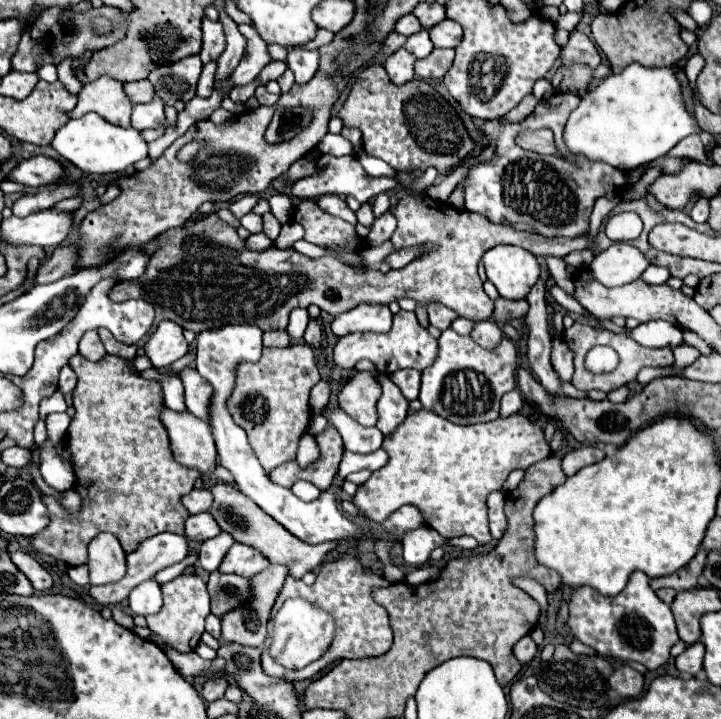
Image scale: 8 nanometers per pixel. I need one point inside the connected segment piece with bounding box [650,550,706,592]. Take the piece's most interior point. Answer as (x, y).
(687, 579)

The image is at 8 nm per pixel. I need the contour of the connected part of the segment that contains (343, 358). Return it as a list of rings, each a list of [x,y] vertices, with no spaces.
[[[400,310],[396,316],[394,316],[394,326],[388,334],[348,334],[348,336],[342,336],[338,338],[336,346],[334,346],[334,362],[346,370],[354,368],[356,362],[360,362],[362,358],[370,360],[376,370],[380,374],[386,374],[390,376],[392,372],[400,370],[400,368],[414,368],[414,370],[424,370],[426,366],[434,364],[438,356],[438,340],[432,338],[428,334],[426,328],[420,326],[418,318],[414,312],[406,312],[406,310]]]

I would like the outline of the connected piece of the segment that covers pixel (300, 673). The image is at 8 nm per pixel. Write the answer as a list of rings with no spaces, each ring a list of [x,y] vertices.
[[[346,554],[344,558],[340,558],[336,562],[324,564],[318,578],[316,578],[316,582],[312,586],[306,586],[302,580],[294,580],[292,576],[288,576],[271,610],[271,617],[274,617],[289,596],[302,596],[302,598],[310,600],[316,608],[328,612],[334,618],[336,634],[334,634],[332,644],[328,646],[328,650],[318,660],[304,666],[302,670],[284,668],[282,664],[278,664],[276,660],[270,658],[268,646],[264,646],[262,648],[262,670],[272,678],[282,678],[282,680],[288,680],[288,682],[296,682],[296,680],[312,678],[314,674],[318,674],[324,666],[332,664],[334,660],[366,658],[366,656],[374,656],[374,654],[380,656],[382,652],[386,652],[390,648],[390,644],[392,644],[392,628],[390,628],[388,612],[380,604],[376,604],[372,600],[372,596],[370,596],[374,586],[390,586],[390,582],[384,580],[376,572],[364,570],[362,564],[354,558],[354,554]]]

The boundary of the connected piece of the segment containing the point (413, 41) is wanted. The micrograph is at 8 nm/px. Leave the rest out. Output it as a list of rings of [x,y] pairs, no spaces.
[[[422,30],[422,32],[414,34],[414,36],[410,36],[410,38],[406,40],[404,48],[406,48],[408,52],[412,52],[416,58],[426,58],[426,56],[432,52],[434,46],[432,46],[432,42],[430,42],[428,32]]]

